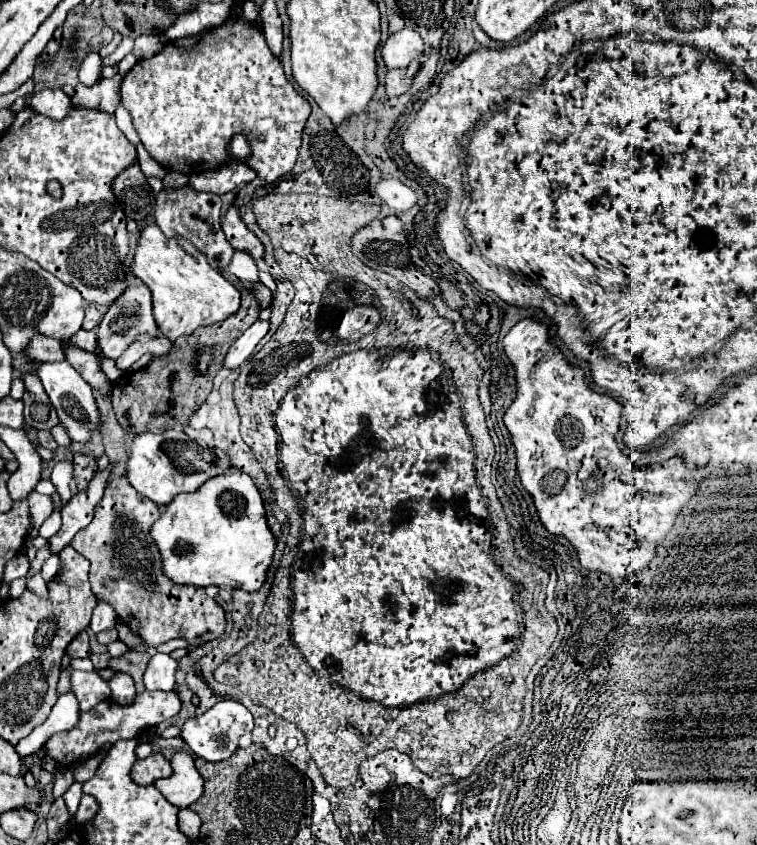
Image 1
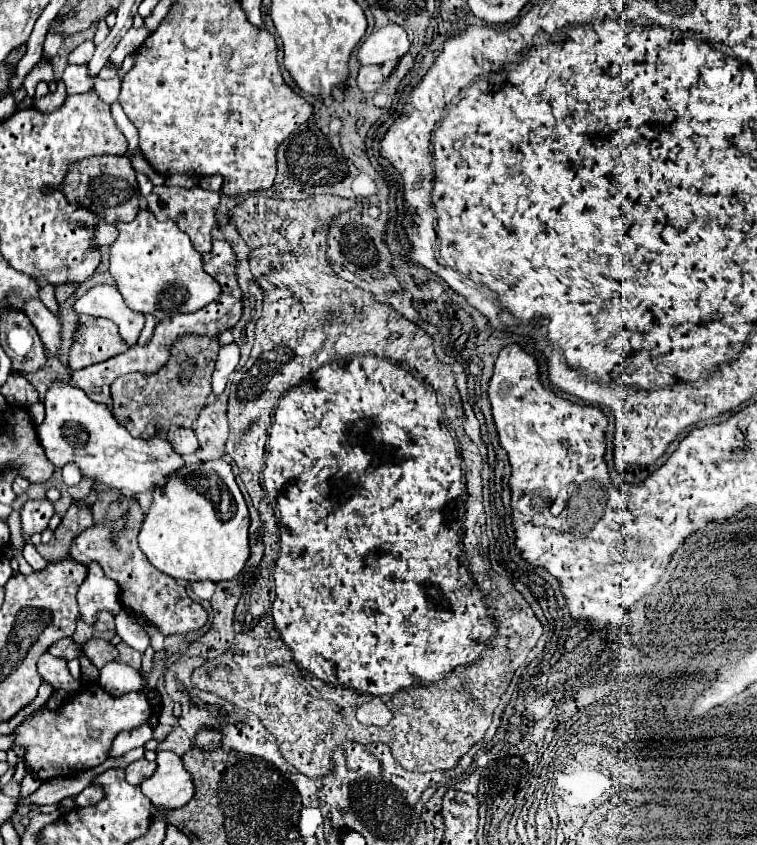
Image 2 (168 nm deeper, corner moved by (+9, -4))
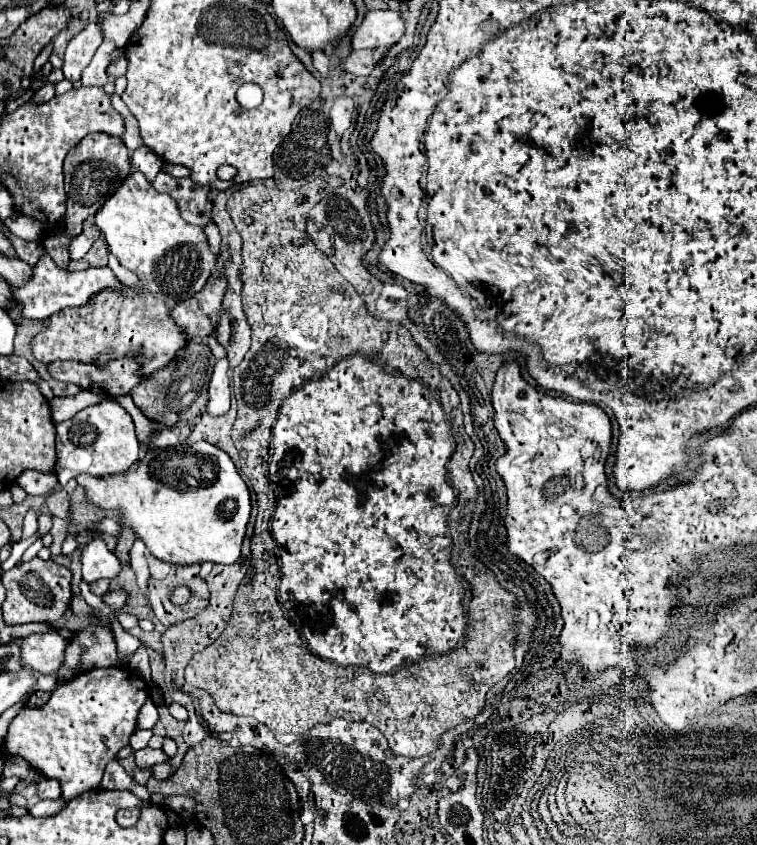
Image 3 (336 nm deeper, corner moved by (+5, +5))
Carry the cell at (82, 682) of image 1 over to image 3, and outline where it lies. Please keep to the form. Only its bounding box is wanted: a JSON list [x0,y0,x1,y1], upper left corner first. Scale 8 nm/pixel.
[21,633,65,675]

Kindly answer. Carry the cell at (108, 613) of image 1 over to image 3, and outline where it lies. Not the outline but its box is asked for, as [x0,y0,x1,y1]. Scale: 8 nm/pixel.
[81,539,121,583]

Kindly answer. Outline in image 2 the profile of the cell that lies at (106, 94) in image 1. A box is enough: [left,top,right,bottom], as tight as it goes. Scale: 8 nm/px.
[35,80,67,112]

